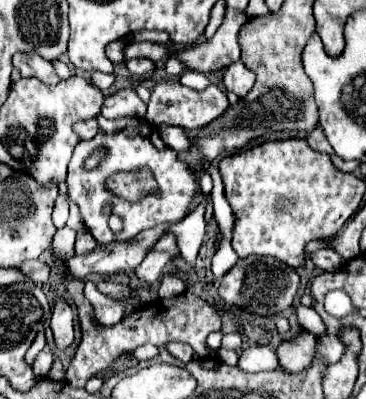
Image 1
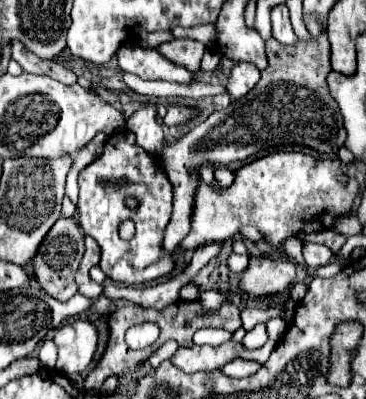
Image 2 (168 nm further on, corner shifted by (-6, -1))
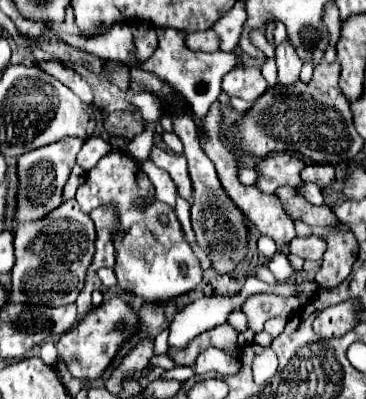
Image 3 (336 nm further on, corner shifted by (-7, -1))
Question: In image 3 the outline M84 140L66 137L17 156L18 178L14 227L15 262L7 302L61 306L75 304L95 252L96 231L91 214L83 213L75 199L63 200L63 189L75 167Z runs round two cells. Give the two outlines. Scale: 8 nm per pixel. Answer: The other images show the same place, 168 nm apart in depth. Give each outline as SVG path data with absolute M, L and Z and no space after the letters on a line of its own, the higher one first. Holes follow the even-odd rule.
M66 137L64 140L55 141L51 145L45 145L45 147L33 149L17 156L18 192L16 198L18 205L16 205L14 218L10 222L12 227L44 219L62 204L63 189L68 182L72 168L75 167L77 153L80 152L82 144L84 144L84 140L77 137Z
M75 199L62 204L44 219L13 229L15 262L7 302L61 306L75 304L95 252L96 231L91 214L83 213Z

